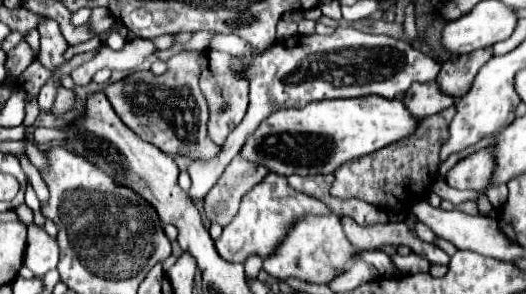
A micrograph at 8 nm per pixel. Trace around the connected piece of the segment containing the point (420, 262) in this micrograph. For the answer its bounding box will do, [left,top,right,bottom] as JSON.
[393,252,429,273]

